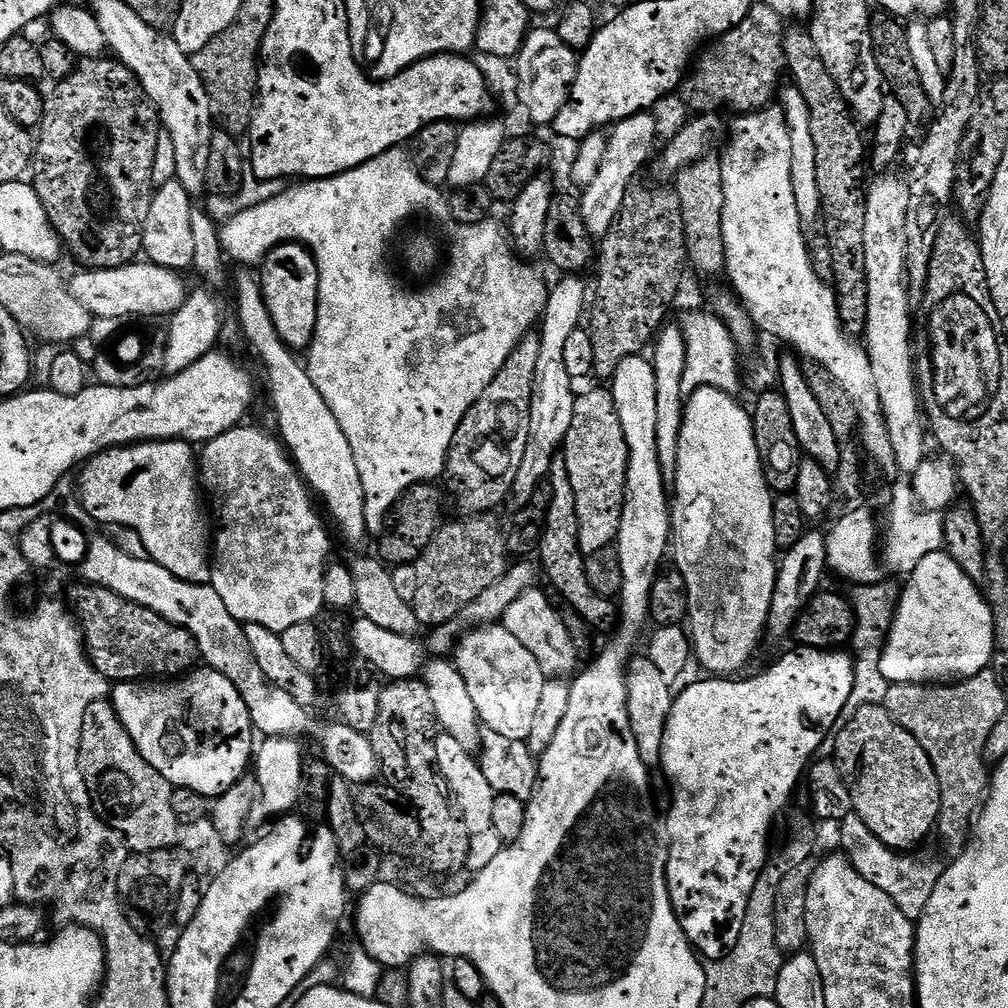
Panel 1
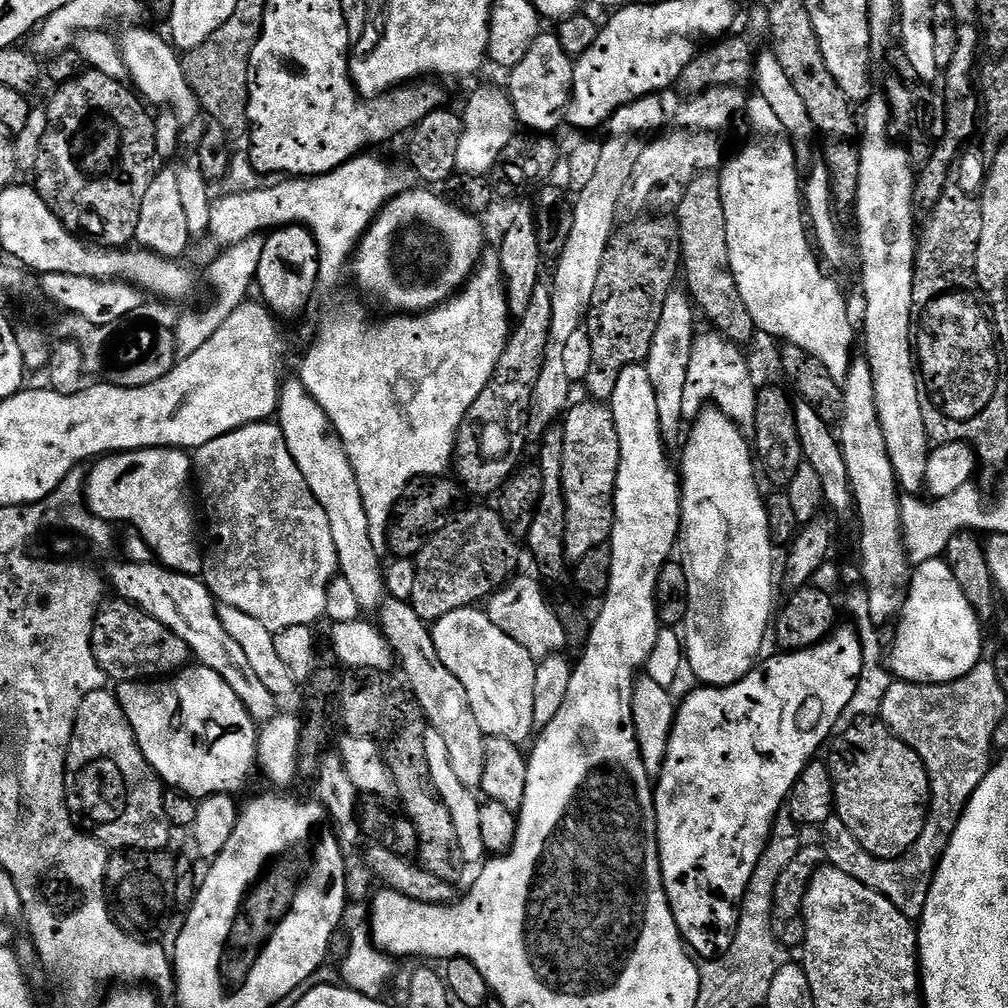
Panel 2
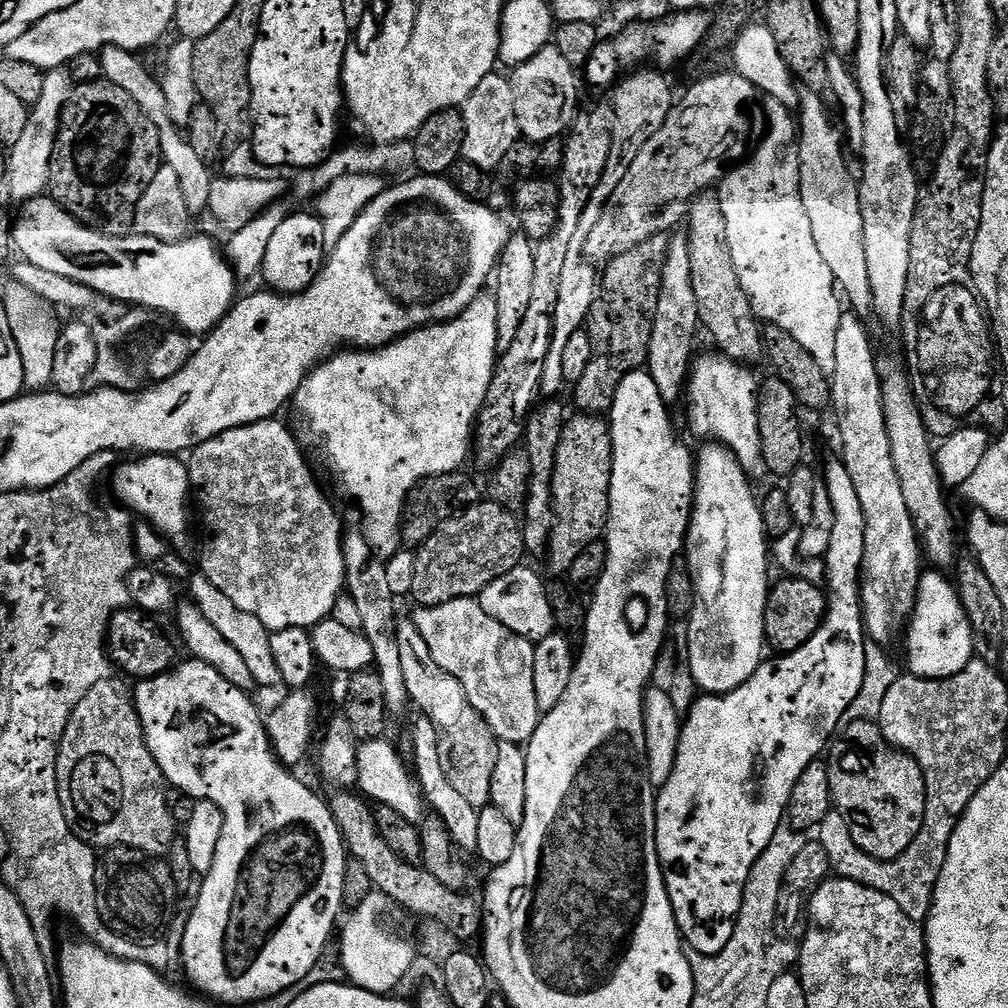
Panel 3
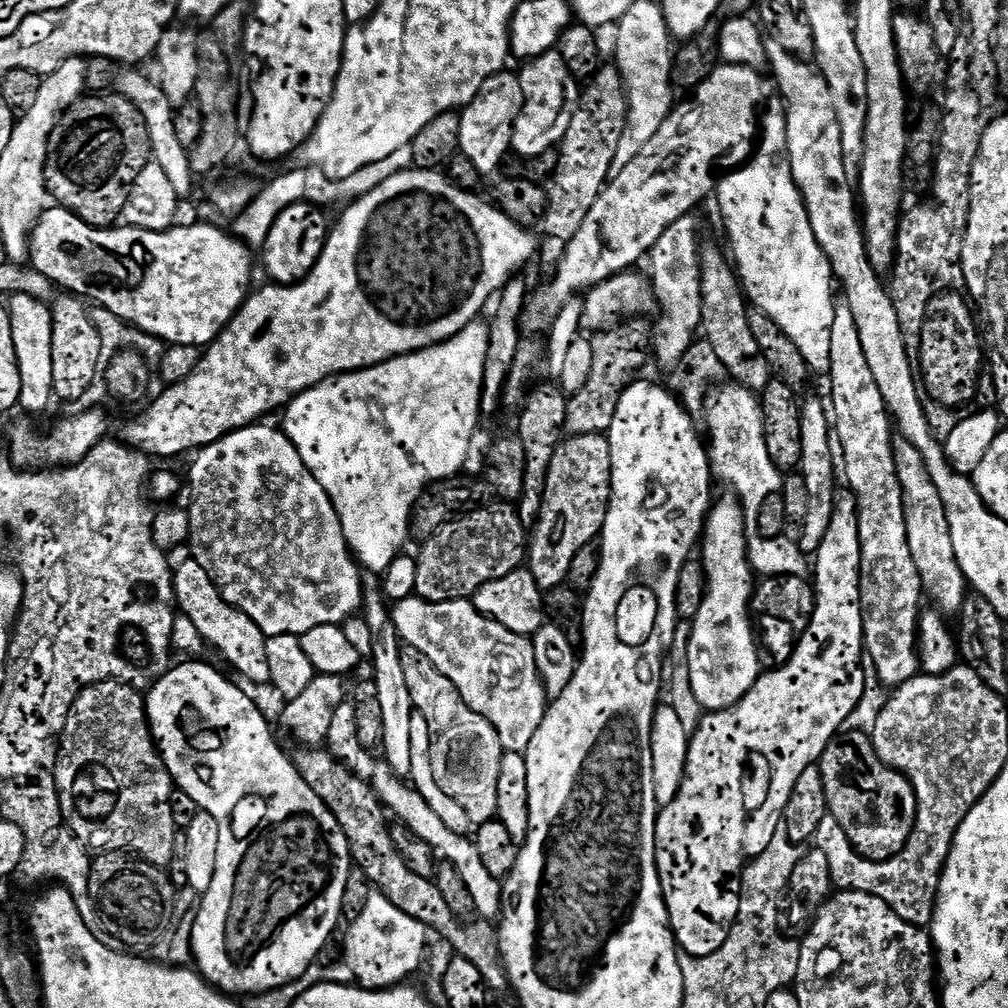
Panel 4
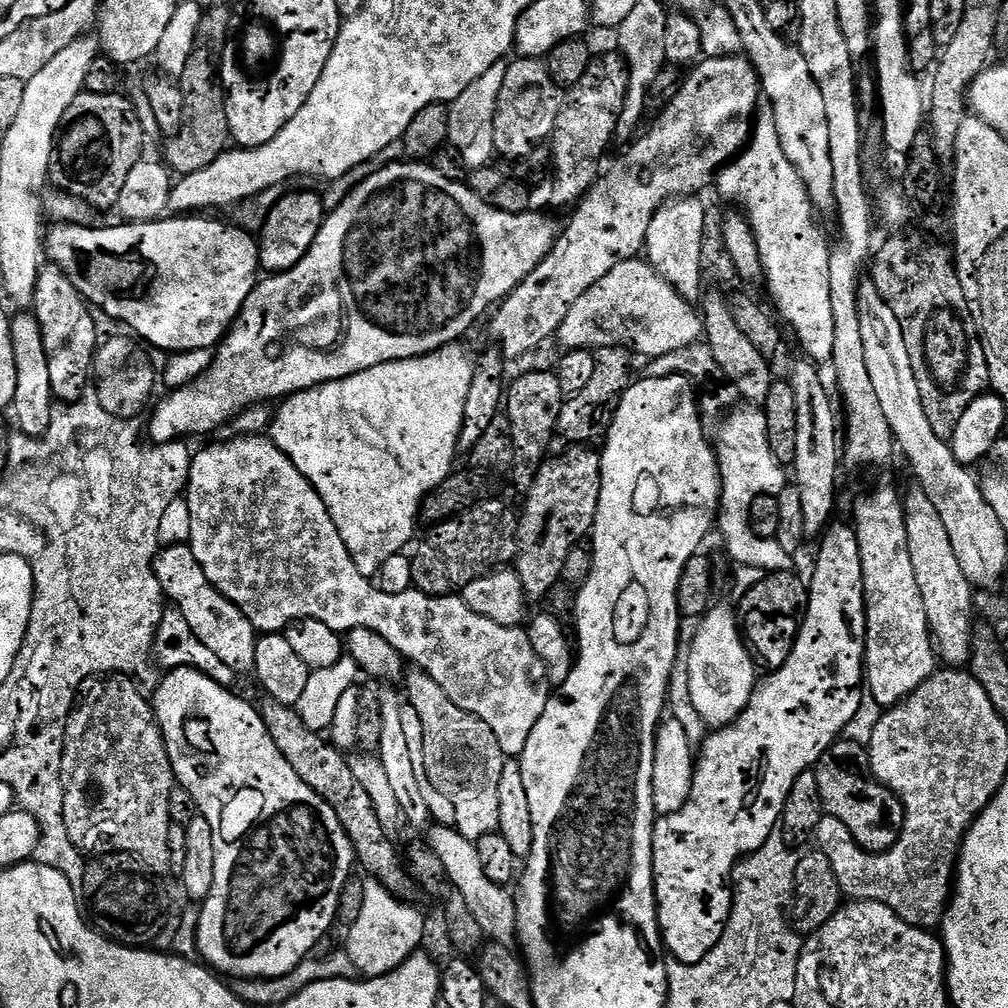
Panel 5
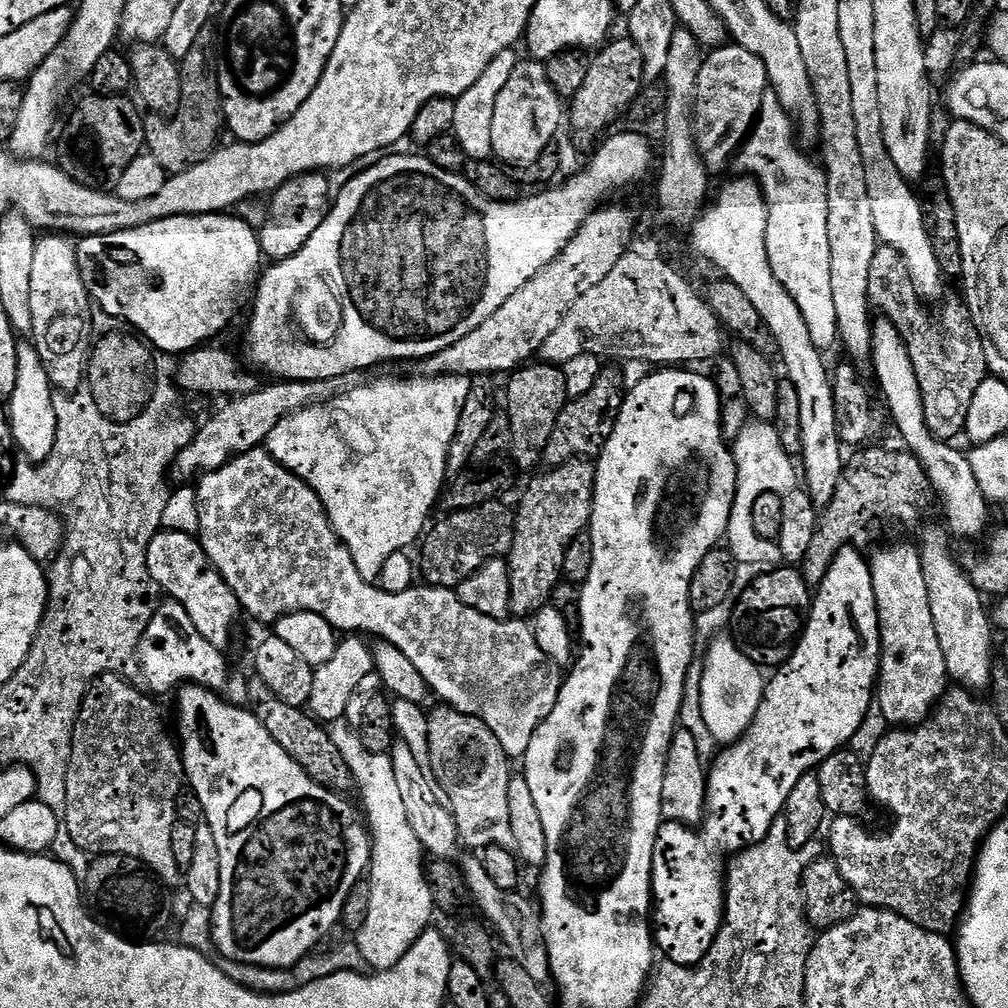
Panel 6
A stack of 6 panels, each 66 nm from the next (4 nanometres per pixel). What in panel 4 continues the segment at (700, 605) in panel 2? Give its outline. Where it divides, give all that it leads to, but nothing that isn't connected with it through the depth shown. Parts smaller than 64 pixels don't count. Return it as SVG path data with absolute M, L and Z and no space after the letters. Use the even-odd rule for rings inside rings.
M717 499L708 509L699 552L706 591L696 619L691 621L690 686L694 686L694 698L698 698L701 709L721 712L738 703L762 675L758 636L750 619L754 573L748 562L748 536L739 500Z

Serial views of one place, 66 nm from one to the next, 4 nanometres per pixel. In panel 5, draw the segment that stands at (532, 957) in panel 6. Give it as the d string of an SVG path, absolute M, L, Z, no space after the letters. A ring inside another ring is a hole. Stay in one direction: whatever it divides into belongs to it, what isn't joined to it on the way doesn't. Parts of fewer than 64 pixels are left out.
M455 827L434 828L427 833L429 836L426 836L426 843L432 847L434 854L438 854L438 858L442 858L442 866L446 866L448 871L448 881L455 892L462 894L462 898L466 898L466 906L470 906L470 914L474 914L474 922L482 926L485 937L489 941L509 946L515 945L518 940L517 897L513 893L512 897L505 885L495 884L490 882L490 878L486 878L486 870L482 870L482 861L478 859L478 850L473 841L464 837L461 832L457 832Z

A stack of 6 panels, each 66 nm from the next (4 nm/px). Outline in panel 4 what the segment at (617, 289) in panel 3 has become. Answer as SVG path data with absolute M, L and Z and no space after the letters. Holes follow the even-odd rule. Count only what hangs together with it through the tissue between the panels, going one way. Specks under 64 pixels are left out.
M632 318L612 325L611 328L597 333L591 339L594 363L590 369L589 379L578 394L568 399L564 426L569 435L607 433L617 412L621 395L635 377L634 371L646 362L652 333L649 324L647 326L646 323L648 322L645 319Z

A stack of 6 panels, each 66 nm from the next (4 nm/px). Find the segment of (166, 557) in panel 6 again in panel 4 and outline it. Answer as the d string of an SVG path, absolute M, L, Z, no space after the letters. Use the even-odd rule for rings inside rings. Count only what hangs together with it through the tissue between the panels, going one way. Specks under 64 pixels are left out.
M185 558L180 565L175 565L172 573L172 590L179 611L186 618L190 618L191 622L194 622L194 626L198 628L198 634L204 639L204 643L209 649L211 649L211 647L217 648L217 650L220 651L221 658L224 659L238 675L245 676L250 683L265 685L269 683L270 662L266 662L266 637L264 632L258 630L258 626L246 614L242 614L242 610L238 610L230 602L226 602L222 598L222 594L216 588L216 583L208 577L206 570L202 570L202 566L198 566L196 560Z

